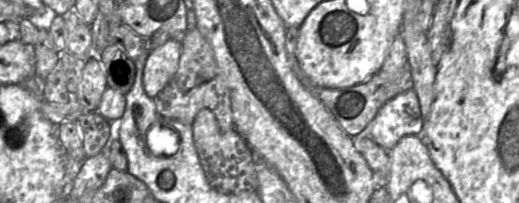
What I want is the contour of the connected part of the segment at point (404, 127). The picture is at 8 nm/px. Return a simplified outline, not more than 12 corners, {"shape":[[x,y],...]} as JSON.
{"shape":[[413,89],[387,101],[367,135],[389,151],[424,119]]}

